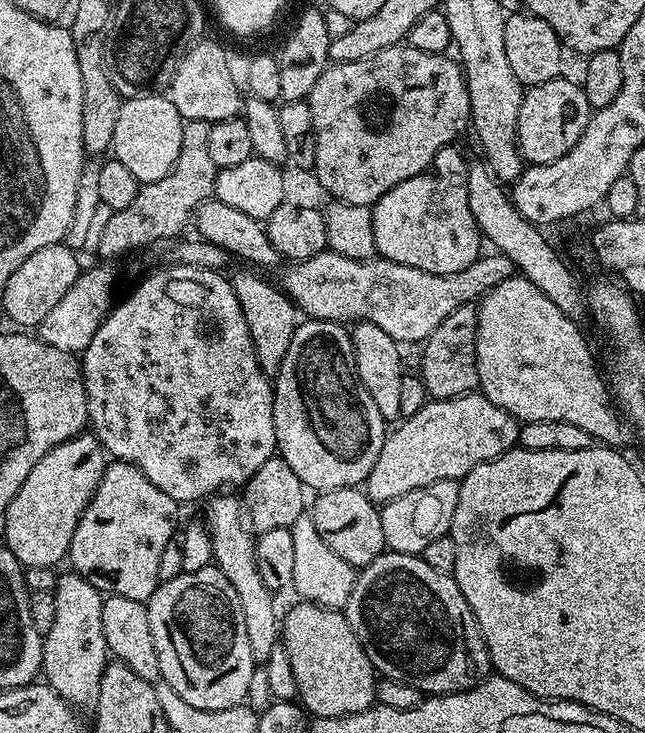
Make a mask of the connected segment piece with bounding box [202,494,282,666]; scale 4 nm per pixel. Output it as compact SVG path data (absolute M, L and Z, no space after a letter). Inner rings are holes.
M216 494L203 505L203 523L208 529L212 539L213 556L215 567L226 574L230 586L234 586L234 592L238 594L238 603L242 606L242 618L246 621L246 639L250 641L250 654L257 665L262 666L270 658L270 654L282 640L282 616L276 613L277 597L262 582L258 574L258 562L254 562L254 550L256 542L250 531L242 504L232 494Z

